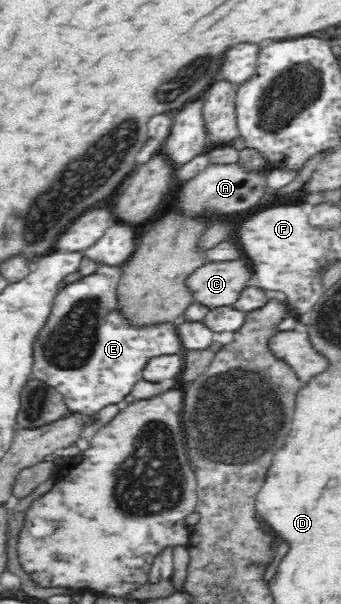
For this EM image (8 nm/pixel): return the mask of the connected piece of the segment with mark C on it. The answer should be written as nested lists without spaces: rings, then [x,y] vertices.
[[[247,258],[208,261],[188,276],[187,285],[193,291],[193,300],[209,308],[232,305],[253,282],[251,272]]]

